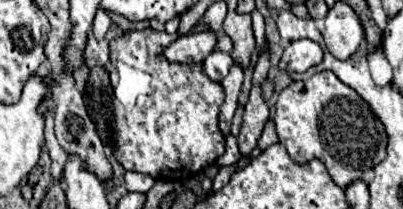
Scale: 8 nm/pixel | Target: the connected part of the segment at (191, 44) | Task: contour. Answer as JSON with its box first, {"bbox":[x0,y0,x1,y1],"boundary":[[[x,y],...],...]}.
{"bbox":[163,31,217,63],"boundary":[[[211,31],[205,33],[191,33],[185,37],[177,37],[165,51],[163,55],[167,61],[179,61],[179,63],[201,63],[217,43],[217,35]]]}

